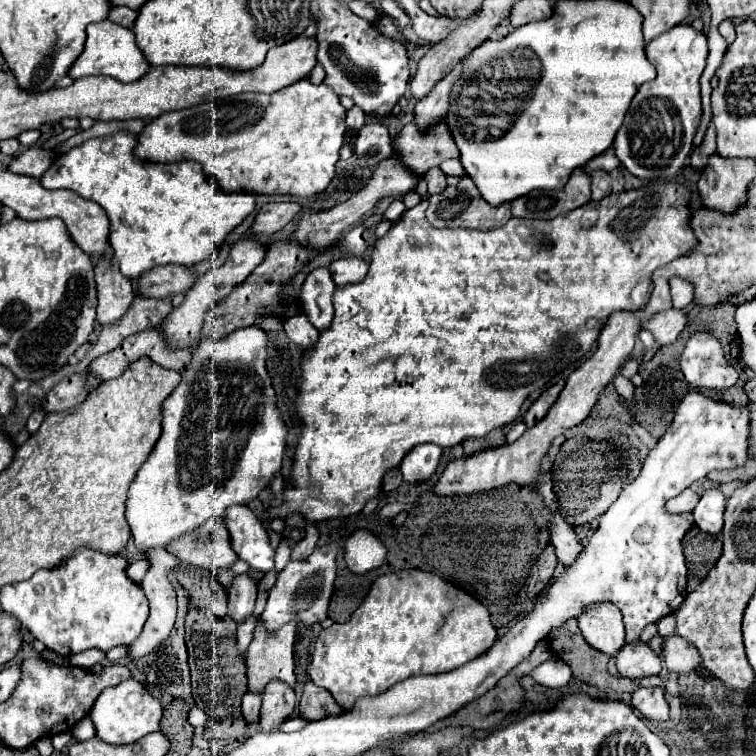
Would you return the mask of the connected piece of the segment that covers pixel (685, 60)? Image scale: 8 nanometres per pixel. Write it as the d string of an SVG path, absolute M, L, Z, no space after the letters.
M676 25L670 31L658 35L646 45L646 57L648 61L656 67L658 75L654 81L644 83L638 93L634 95L630 109L624 117L622 127L616 133L616 139L612 143L616 157L620 163L626 167L626 171L638 179L662 179L668 181L672 179L682 165L686 163L690 151L692 151L692 137L694 131L698 129L698 119L702 117L702 105L700 105L700 75L706 67L706 57L708 57L708 45L706 45L706 35L692 29L690 25Z

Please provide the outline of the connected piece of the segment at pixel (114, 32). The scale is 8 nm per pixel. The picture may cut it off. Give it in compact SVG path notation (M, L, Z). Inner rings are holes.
M104 19L100 23L90 23L86 33L88 33L88 39L86 39L86 47L84 47L82 55L88 57L86 49L90 49L94 53L94 71L96 71L94 75L110 75L122 83L132 83L148 71L150 65L136 45L136 37L134 37L132 29L126 29L118 23L110 23L108 19Z

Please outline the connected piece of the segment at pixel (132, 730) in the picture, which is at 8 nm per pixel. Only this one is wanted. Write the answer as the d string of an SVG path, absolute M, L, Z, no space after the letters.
M126 679L124 683L118 683L116 687L108 687L98 697L98 703L94 703L90 717L96 725L96 735L112 745L128 745L136 743L148 733L160 731L160 717L162 717L162 703L154 699L142 683L134 679Z

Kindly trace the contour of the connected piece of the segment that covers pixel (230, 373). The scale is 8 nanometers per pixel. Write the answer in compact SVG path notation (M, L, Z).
M242 327L232 331L226 337L214 337L214 339L204 339L192 353L192 363L182 371L182 381L180 385L166 397L166 401L162 403L162 435L156 443L156 447L152 449L152 453L148 455L146 463L142 463L142 467L138 469L138 475L132 479L130 489L128 489L128 501L126 501L126 521L130 525L130 533L132 539L136 543L136 547L144 553L150 547L166 547L166 543L170 543L172 539L176 539L176 535L182 535L186 531L194 531L198 529L202 523L206 523L206 519L210 517L224 517L226 507L230 505L248 505L252 499L258 497L258 493L270 485L272 475L276 471L280 471L282 467L282 455L284 455L284 443L286 443L286 425L280 417L280 411L276 407L276 395L270 383L270 375L266 371L266 333L256 327Z

